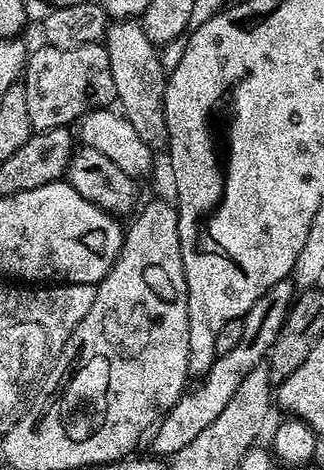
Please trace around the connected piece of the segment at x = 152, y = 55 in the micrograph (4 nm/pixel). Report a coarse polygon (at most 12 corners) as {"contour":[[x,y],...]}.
{"contour":[[134,19],[108,23],[122,119],[162,145],[165,73]]}

